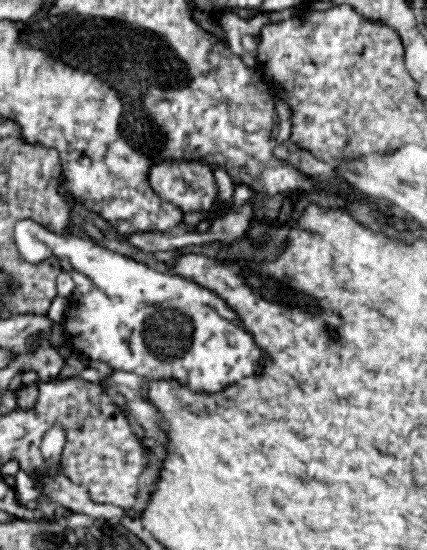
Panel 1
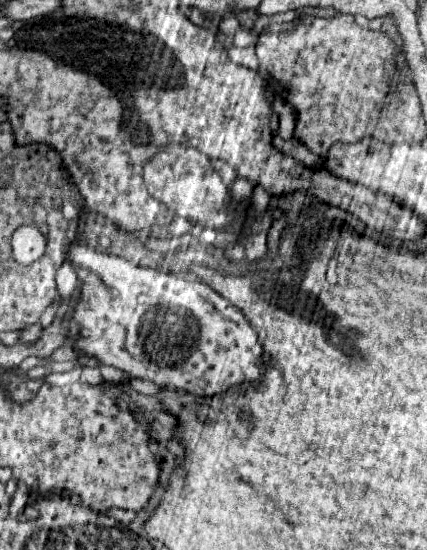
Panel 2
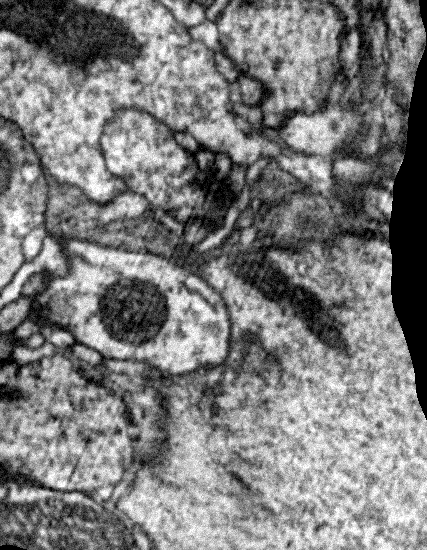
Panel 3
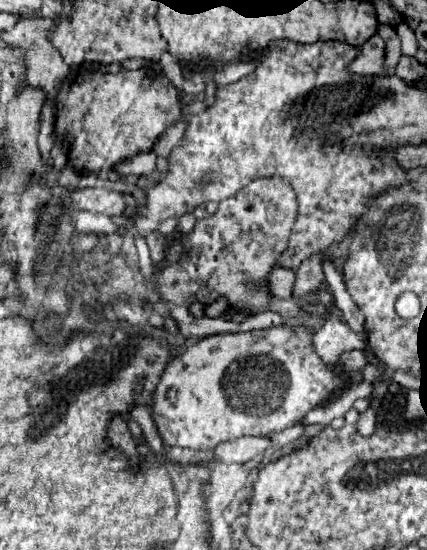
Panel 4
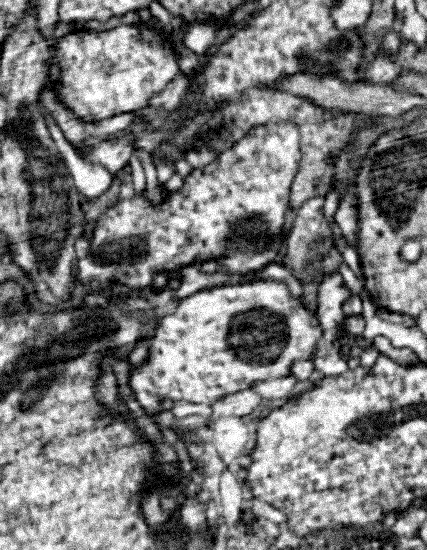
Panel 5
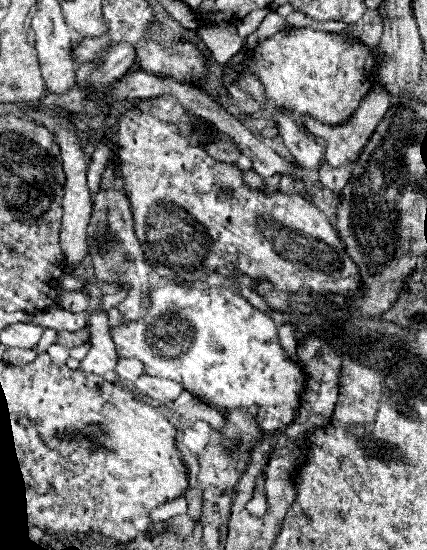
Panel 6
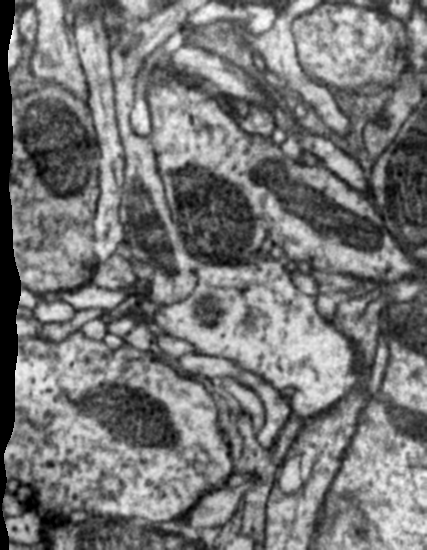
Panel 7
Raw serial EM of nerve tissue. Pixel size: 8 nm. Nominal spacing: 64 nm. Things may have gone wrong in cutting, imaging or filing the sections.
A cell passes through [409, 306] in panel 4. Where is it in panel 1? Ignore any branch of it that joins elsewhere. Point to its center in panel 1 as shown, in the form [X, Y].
[154, 325]

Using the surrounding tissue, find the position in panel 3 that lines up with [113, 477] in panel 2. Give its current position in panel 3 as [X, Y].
[80, 453]

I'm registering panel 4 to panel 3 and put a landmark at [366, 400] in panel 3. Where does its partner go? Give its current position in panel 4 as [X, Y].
[21, 470]

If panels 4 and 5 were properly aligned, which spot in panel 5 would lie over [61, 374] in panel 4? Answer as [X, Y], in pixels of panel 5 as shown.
[63, 330]

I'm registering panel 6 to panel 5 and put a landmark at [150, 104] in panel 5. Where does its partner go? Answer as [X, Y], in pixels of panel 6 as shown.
[276, 104]

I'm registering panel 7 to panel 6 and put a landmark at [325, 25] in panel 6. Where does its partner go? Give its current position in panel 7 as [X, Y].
[362, 0]

